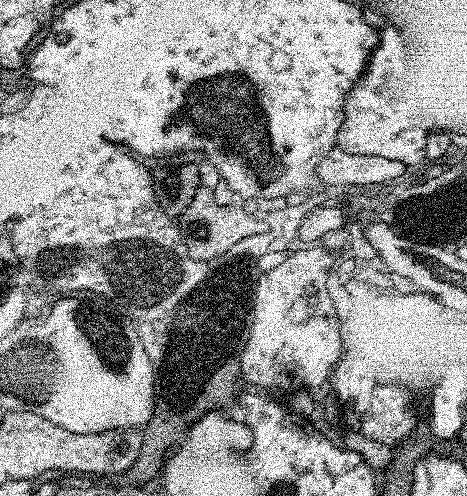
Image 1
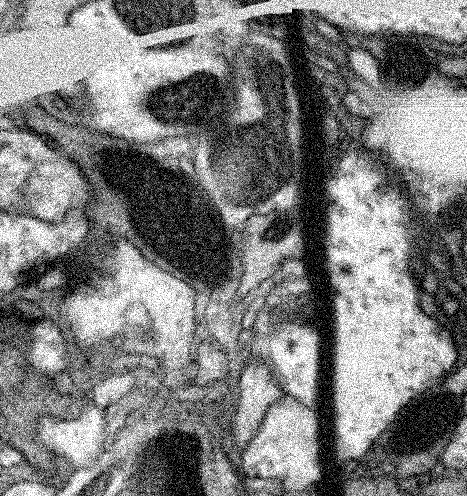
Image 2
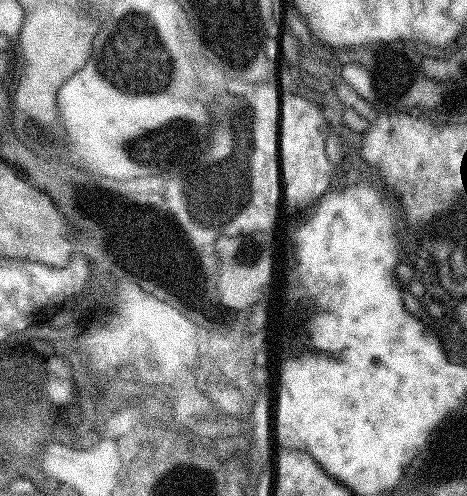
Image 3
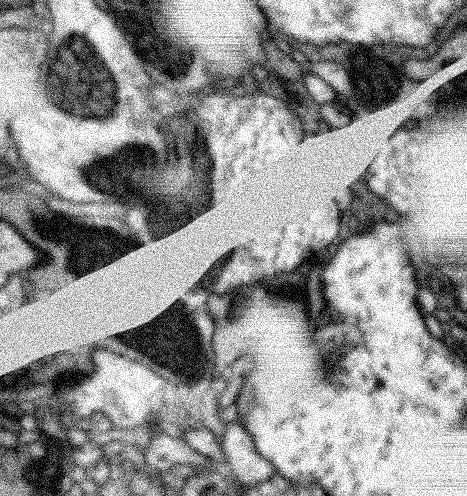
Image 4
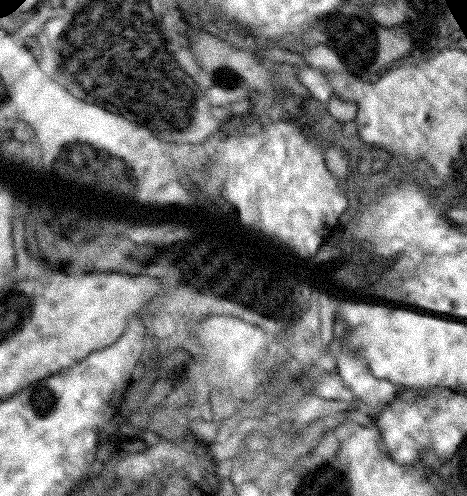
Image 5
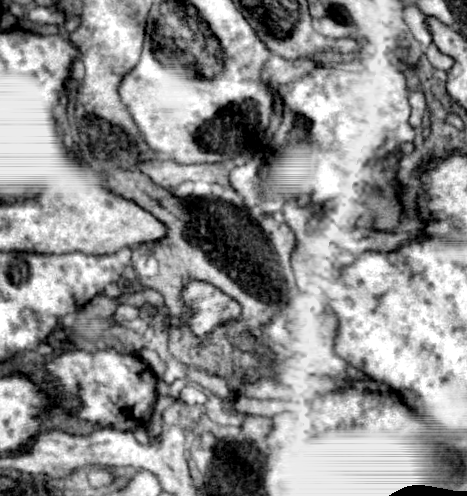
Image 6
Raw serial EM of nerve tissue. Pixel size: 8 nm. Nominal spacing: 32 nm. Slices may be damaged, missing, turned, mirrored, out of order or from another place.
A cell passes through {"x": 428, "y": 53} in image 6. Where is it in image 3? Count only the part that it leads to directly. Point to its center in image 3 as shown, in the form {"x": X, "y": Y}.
{"x": 353, "y": 121}

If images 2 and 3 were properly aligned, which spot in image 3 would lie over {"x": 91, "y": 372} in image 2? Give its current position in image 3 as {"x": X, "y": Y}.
{"x": 101, "y": 404}

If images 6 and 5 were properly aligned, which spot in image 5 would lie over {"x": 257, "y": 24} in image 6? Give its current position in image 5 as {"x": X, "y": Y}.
{"x": 154, "y": 123}

